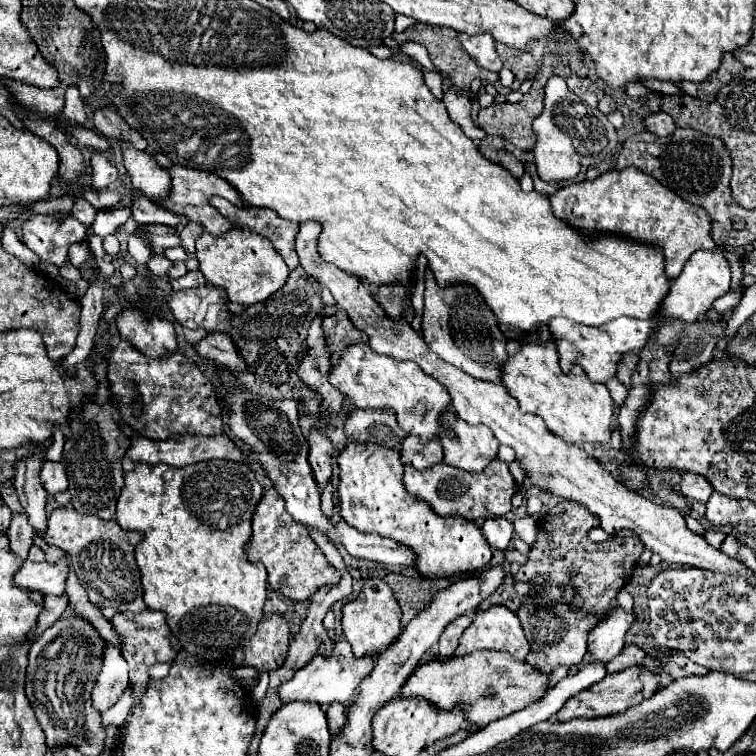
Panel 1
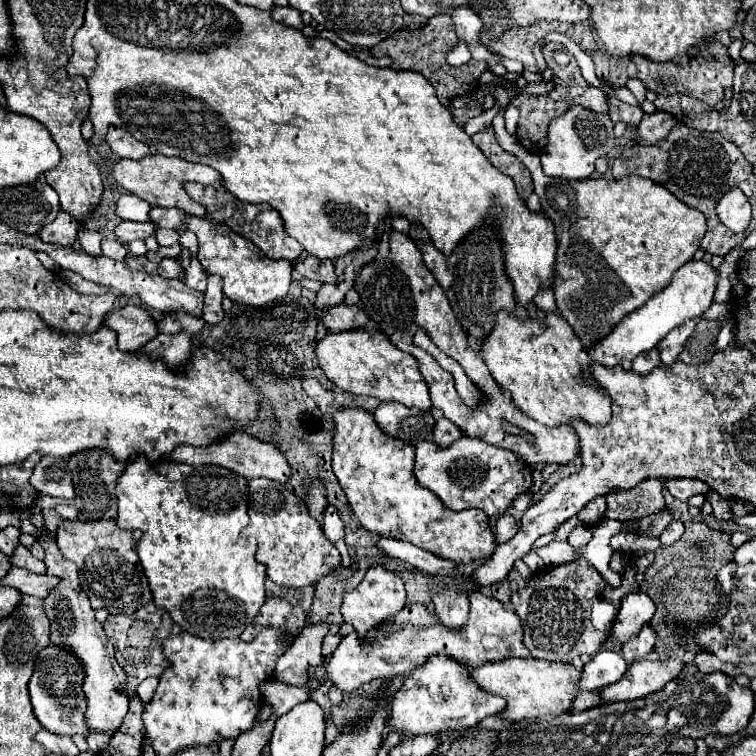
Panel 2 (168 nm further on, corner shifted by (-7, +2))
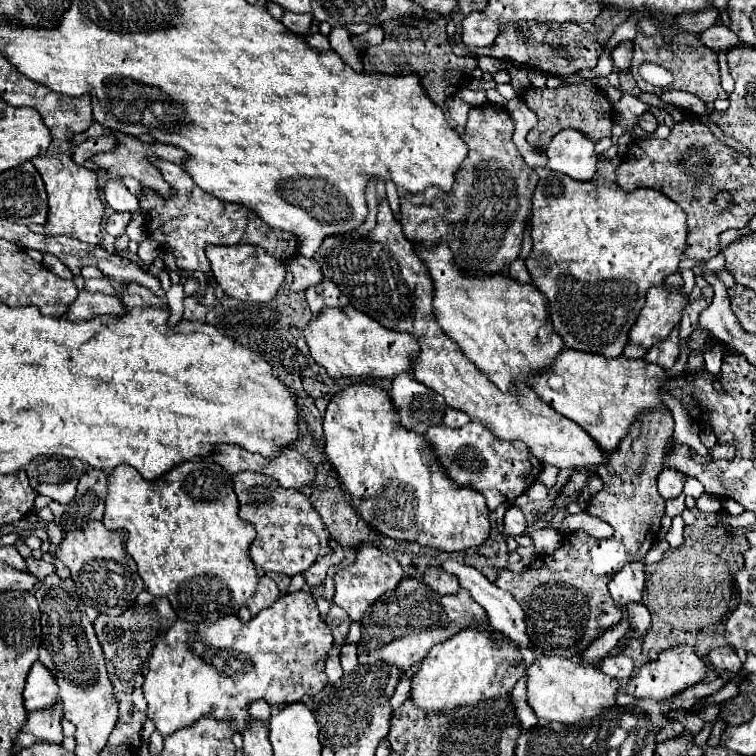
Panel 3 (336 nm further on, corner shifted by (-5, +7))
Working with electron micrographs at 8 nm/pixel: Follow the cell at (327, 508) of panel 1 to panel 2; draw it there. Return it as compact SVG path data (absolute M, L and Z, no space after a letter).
M327 509L325 511L325 525L323 525L323 531L327 535L327 539L331 543L335 544L339 539L344 539L345 529L337 511L335 509Z

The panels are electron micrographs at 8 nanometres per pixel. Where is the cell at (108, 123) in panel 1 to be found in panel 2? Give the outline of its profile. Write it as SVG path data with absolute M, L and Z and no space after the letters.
M109 127L105 141L109 143L113 155L119 155L123 159L141 159L149 153L149 147L141 141L137 141L129 131L123 131L119 127Z

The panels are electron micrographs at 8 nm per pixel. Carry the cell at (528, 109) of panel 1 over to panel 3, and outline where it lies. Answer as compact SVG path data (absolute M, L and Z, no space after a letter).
M589 82L579 84L579 86L563 86L563 88L555 88L555 90L531 88L523 94L523 100L539 116L537 126L527 134L527 142L533 148L545 150L549 146L551 138L565 128L581 130L589 140L593 140L593 144L599 142L601 138L611 138L613 106L609 104L609 100L601 92L601 88L597 88Z

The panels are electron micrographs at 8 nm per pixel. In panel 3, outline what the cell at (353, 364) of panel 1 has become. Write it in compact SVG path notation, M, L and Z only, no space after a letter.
M353 306L325 308L321 316L309 320L303 334L311 356L327 370L331 378L395 378L397 372L411 372L413 358L417 356L417 340L411 334L389 330Z

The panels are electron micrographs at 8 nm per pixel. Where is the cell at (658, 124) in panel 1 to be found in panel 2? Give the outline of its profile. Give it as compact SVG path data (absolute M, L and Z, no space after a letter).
M655 111L655 113L645 113L641 123L637 125L637 143L639 145L655 145L659 143L663 137L667 137L667 133L673 129L675 125L675 117L671 117L671 113L665 111Z

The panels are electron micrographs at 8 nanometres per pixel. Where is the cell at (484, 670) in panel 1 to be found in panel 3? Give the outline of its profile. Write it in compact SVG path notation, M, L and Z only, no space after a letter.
M539 656L535 664L527 668L527 690L529 706L541 722L563 722L577 724L581 720L591 720L605 708L615 706L615 696L619 692L619 682L609 678L605 672L581 666L559 656Z

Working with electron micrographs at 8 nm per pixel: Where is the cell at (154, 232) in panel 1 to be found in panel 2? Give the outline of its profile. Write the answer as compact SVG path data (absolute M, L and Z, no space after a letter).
M123 221L115 227L115 235L117 239L121 239L121 243L131 243L135 239L145 241L147 237L155 235L157 225L153 221L143 221L143 223L135 223L135 221Z

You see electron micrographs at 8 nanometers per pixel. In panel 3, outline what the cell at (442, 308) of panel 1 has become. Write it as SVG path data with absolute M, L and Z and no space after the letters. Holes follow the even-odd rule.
M483 104L475 106L469 112L469 122L461 138L465 140L469 152L455 172L455 184L451 192L443 192L441 188L427 188L419 194L401 194L401 226L403 234L411 242L421 242L423 246L437 246L439 242L449 242L455 262L465 272L475 276L501 272L505 264L513 262L521 252L523 230L529 222L531 214L531 196L539 182L539 176L533 168L529 168L513 144L513 118L503 110L505 106ZM437 230L447 230L443 236Z

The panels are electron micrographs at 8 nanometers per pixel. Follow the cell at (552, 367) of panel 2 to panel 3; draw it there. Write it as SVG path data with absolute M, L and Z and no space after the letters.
M413 244L413 250L427 266L427 272L435 286L433 312L435 312L437 324L497 388L513 394L517 390L511 388L511 382L519 380L527 384L535 374L545 372L549 364L553 364L553 360L557 358L557 354L565 344L561 344L561 338L557 336L557 332L553 332L553 326L549 324L549 314L547 314L547 300L533 284L523 284L503 274L491 274L491 276L479 276L479 278L467 276L457 264L453 264L455 256L449 244L437 244L431 248Z

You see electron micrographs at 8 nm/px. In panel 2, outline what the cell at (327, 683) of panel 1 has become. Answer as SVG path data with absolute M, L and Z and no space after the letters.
M471 593L469 601L469 623L459 633L443 629L443 625L439 625L439 619L423 605L407 605L395 617L385 621L379 629L373 629L367 641L359 641L355 633L343 637L331 657L323 659L323 663L317 667L309 667L309 677L313 681L319 681L321 685L331 681L341 691L351 693L373 679L407 675L411 669L421 667L423 661L437 653L449 655L467 667L507 657L529 657L529 649L523 643L521 621L511 609L505 609L503 603L485 593Z

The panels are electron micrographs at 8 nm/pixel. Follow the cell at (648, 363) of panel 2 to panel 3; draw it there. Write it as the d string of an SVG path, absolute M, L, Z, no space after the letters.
M675 326L675 330L671 332L669 338L661 340L661 344L655 344L647 352L645 360L651 364L657 364L661 368L671 368L677 362L679 354L681 354L681 350L679 350L679 326Z

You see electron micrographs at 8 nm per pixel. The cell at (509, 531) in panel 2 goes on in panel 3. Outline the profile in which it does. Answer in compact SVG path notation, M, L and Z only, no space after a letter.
M511 506L511 508L505 512L503 522L505 522L503 526L505 526L505 534L507 534L507 536L523 536L525 530L527 530L527 526L529 526L525 514L523 514L519 508L515 508L515 506Z

